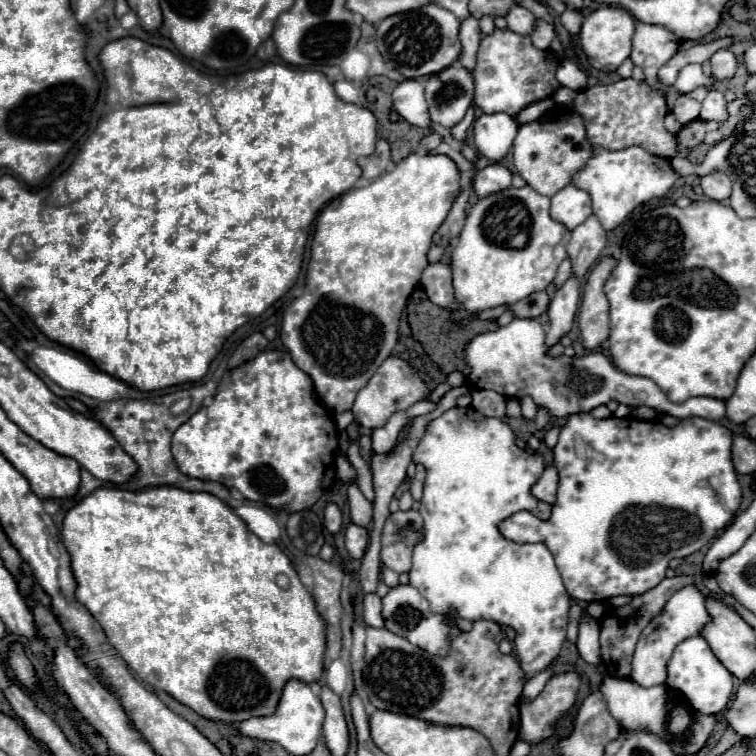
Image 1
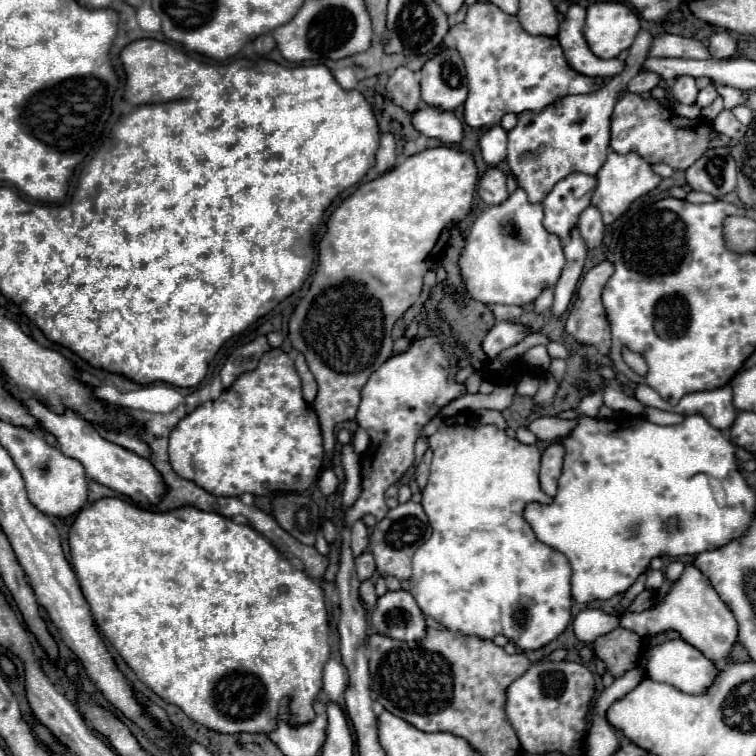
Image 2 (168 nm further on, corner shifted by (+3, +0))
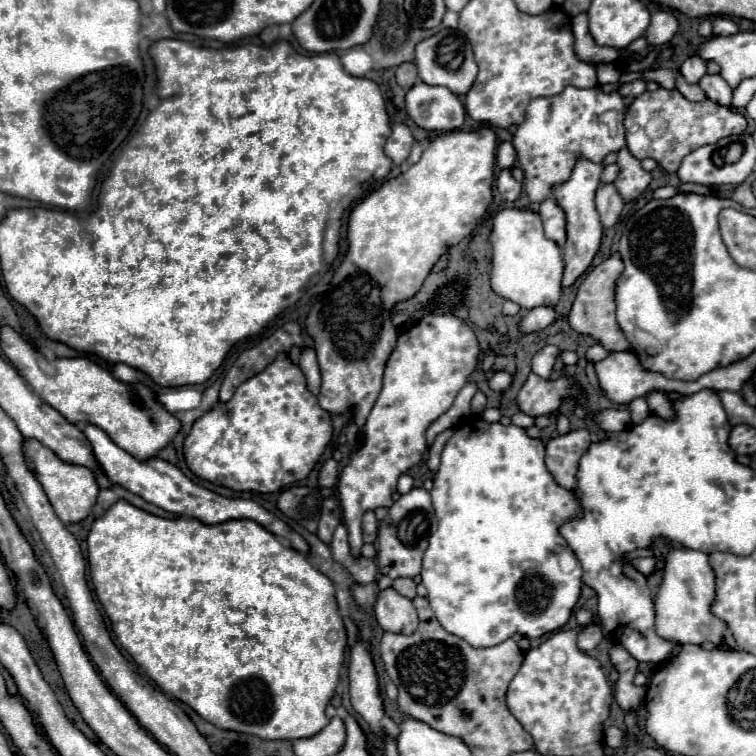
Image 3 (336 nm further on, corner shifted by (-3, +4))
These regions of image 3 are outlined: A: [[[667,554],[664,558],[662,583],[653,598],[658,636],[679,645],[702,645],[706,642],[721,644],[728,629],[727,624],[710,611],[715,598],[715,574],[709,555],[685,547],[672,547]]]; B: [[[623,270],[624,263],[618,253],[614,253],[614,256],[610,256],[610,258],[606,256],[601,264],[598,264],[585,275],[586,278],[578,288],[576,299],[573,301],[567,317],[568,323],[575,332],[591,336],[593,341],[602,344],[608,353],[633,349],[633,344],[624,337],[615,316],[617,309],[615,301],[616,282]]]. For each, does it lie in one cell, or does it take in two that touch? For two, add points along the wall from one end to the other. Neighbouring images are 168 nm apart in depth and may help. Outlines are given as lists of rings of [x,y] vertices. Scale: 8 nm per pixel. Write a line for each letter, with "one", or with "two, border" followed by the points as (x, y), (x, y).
A: one
B: one

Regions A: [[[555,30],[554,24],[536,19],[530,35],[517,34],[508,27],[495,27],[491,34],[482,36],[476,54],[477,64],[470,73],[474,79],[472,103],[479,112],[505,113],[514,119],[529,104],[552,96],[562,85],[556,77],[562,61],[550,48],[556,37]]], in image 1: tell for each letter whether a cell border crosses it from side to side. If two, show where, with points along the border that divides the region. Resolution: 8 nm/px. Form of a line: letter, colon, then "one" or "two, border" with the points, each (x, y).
A: two, border (530, 35), (530, 39), (535, 46), (541, 49), (549, 48)

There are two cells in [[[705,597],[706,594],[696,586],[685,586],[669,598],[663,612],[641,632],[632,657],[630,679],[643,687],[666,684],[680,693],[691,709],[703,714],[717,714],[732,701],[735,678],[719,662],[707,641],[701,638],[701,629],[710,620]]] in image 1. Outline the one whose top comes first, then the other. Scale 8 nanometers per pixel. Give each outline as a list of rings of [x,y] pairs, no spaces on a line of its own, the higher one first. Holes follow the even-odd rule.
[[[685,586],[669,598],[663,612],[653,618],[653,621],[649,622],[641,632],[632,657],[631,680],[643,687],[665,684],[667,679],[666,664],[676,646],[687,638],[701,635],[702,627],[710,620],[705,607],[705,597],[706,594],[698,590],[696,586]]]
[[[701,635],[692,636],[676,646],[671,658],[666,664],[666,686],[680,693],[680,697],[690,705],[691,709],[703,714],[717,714],[727,707],[734,696],[734,677],[731,672],[719,662],[709,644]]]

